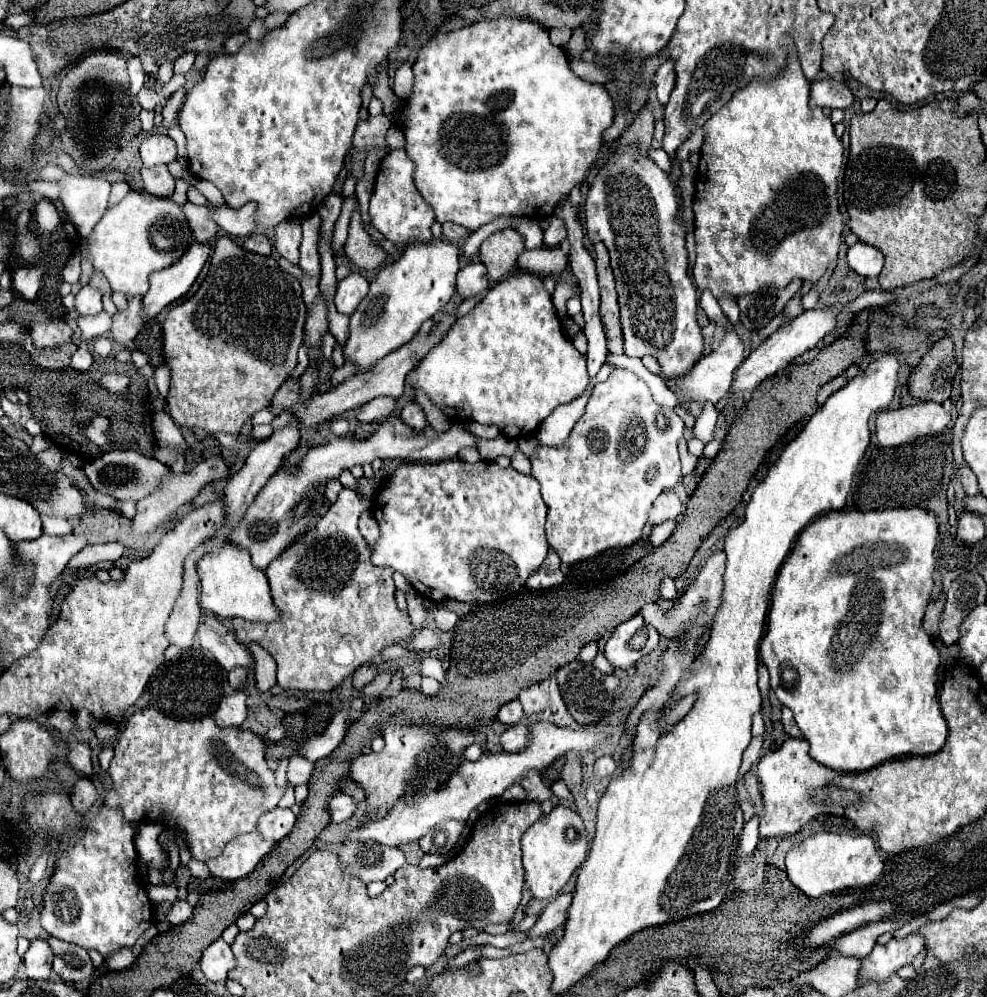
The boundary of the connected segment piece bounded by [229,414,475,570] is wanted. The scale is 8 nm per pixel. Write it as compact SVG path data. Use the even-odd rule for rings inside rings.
M389 416L383 424L379 424L377 432L367 440L351 440L351 438L333 438L327 444L313 446L307 450L303 460L295 468L281 468L263 490L255 496L253 504L247 508L247 514L239 520L239 526L231 530L229 538L233 544L243 546L251 552L253 566L265 570L271 560L275 560L285 548L289 548L301 534L305 534L309 522L317 518L325 508L325 486L329 480L339 478L343 470L349 470L357 464L371 464L375 458L381 460L425 460L439 462L457 458L457 452L463 446L475 446L475 436L463 430L461 426L451 426L447 432L437 432L431 426L425 430L411 430L401 418Z

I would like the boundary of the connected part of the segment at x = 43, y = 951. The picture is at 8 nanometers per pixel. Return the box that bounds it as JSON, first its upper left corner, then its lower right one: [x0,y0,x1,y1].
[25,940,53,980]

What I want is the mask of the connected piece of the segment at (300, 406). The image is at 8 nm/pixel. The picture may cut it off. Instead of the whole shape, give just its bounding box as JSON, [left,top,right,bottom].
[273,314,455,426]

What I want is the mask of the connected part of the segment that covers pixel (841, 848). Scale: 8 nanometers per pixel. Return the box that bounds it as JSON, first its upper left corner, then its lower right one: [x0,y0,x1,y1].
[785,832,883,898]

